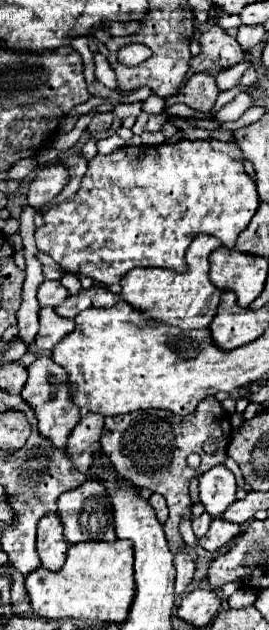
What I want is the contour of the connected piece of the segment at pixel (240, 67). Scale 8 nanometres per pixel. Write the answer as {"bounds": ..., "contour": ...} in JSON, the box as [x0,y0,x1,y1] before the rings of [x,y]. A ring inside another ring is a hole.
{"bounds":[216,51,252,91],"contour":[[[246,51],[246,59],[244,59],[244,61],[230,67],[229,69],[220,71],[218,77],[216,77],[218,89],[220,89],[220,91],[226,91],[226,89],[236,87],[238,83],[240,83],[240,77],[242,77],[243,73],[248,69],[248,65],[250,65],[250,59],[252,59],[252,53]]]}

